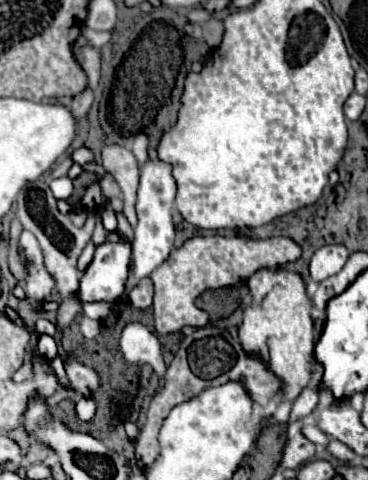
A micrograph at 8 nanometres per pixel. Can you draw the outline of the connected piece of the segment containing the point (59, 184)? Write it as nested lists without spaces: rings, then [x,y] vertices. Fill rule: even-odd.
[[[62,176],[62,178],[56,178],[50,182],[50,188],[52,188],[52,194],[54,198],[62,198],[62,200],[68,200],[68,196],[72,194],[72,180],[68,176]]]

